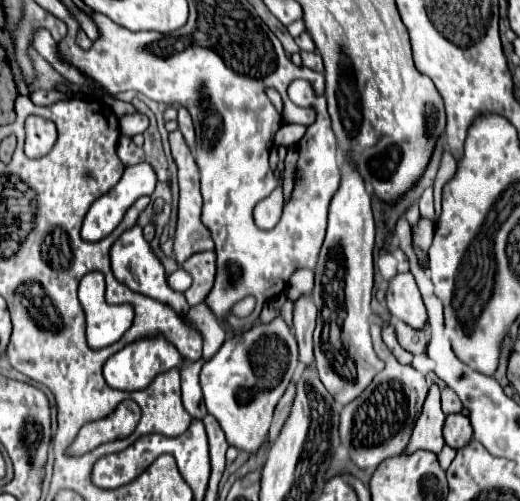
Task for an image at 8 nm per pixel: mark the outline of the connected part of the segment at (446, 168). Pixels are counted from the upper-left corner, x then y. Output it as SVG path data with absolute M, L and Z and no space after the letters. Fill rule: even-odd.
M444 151L440 169L438 169L438 175L436 175L436 181L433 184L434 208L437 218L442 212L442 189L454 177L454 173L456 173L456 161L450 155L450 151Z

